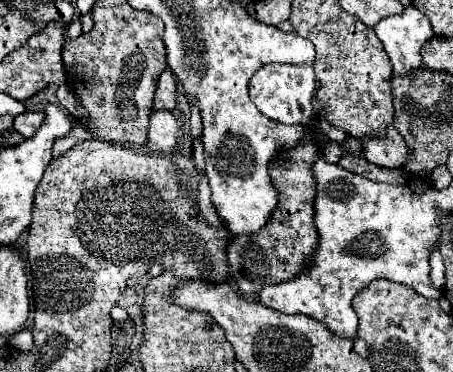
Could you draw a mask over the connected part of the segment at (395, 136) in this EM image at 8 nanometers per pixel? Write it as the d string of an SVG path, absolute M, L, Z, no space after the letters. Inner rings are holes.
M389 127L385 137L379 139L363 139L365 141L365 159L373 165L385 167L385 169L401 169L407 161L407 149L405 141L401 141L401 135L395 131L395 127Z

